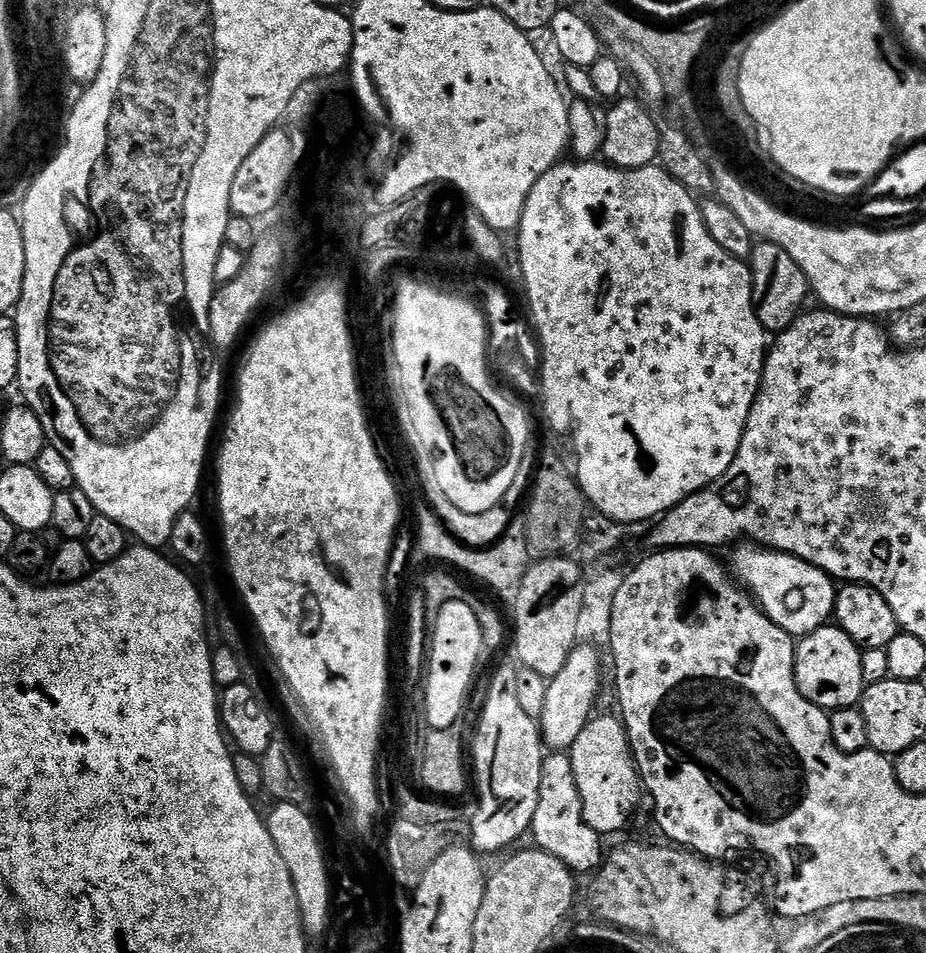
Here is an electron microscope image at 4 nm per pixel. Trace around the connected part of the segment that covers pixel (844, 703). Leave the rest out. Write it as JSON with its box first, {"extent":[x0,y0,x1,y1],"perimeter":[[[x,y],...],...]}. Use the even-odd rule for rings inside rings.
{"extent":[796,626,866,710],"perimeter":[[[825,626],[814,630],[808,636],[799,637],[796,646],[796,685],[798,690],[814,706],[825,710],[837,708],[854,708],[859,705],[866,687],[862,676],[862,649],[838,626]]]}

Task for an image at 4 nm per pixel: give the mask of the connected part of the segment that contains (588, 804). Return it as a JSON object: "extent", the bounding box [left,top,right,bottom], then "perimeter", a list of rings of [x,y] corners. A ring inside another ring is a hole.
{"extent":[568,715,642,838],"perimeter":[[[593,715],[588,725],[574,738],[572,747],[568,752],[570,762],[574,766],[574,782],[578,782],[578,794],[582,798],[582,816],[586,818],[586,826],[594,830],[602,838],[608,838],[615,832],[620,832],[632,820],[636,807],[642,797],[642,781],[640,772],[636,768],[636,759],[628,741],[628,731],[623,719],[619,715],[600,716]]]}

